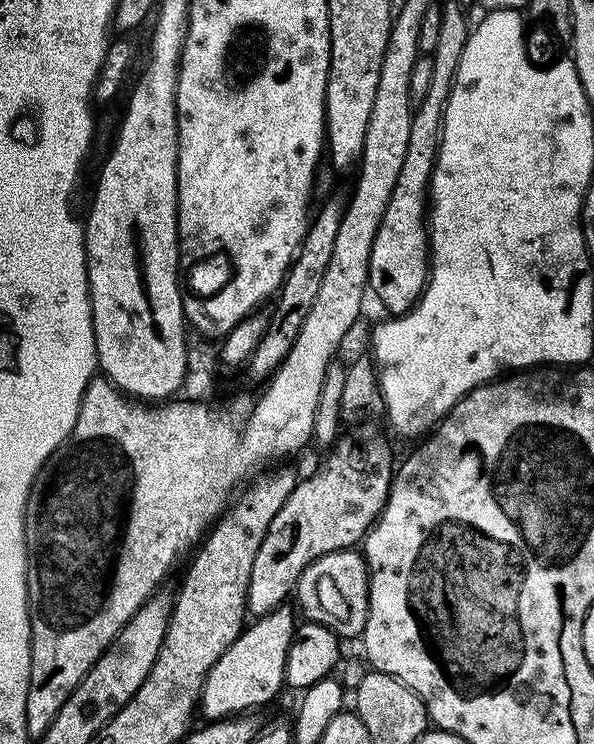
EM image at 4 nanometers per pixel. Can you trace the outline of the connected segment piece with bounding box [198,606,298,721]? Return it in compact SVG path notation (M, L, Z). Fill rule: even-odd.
M281 606L273 612L267 612L265 616L253 619L228 647L226 654L214 662L200 691L198 708L201 713L204 711L205 721L223 720L249 710L260 710L256 708L270 703L279 694L280 687L285 687L286 654L290 650L292 634L298 627L297 617L293 609L289 608Z

